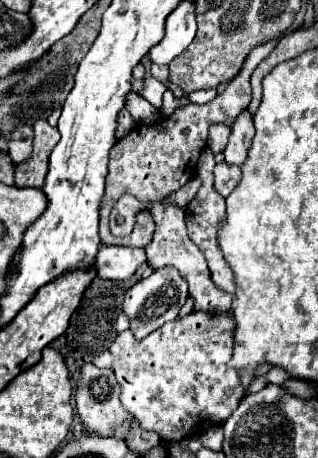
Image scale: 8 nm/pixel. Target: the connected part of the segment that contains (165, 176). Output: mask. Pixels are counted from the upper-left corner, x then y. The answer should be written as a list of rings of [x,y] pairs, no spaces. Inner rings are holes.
[[[281,37],[267,41],[265,45],[259,45],[257,49],[253,49],[253,53],[249,53],[249,57],[245,59],[245,65],[241,67],[241,73],[237,73],[237,77],[233,77],[233,81],[229,81],[227,89],[223,93],[219,93],[213,101],[209,101],[205,105],[189,103],[189,105],[179,107],[173,115],[163,119],[163,131],[155,131],[153,127],[147,127],[147,125],[137,125],[127,137],[117,141],[117,145],[111,149],[107,187],[105,187],[105,195],[103,195],[101,209],[99,209],[99,215],[101,215],[99,235],[101,235],[101,241],[105,245],[145,247],[151,241],[155,225],[153,225],[149,209],[143,209],[137,213],[135,229],[127,237],[111,235],[111,229],[109,229],[111,209],[115,207],[119,197],[125,193],[137,197],[141,203],[153,203],[153,201],[161,201],[169,193],[183,187],[189,179],[193,179],[195,163],[197,163],[201,151],[205,149],[209,127],[215,123],[223,123],[227,127],[233,127],[241,109],[245,109],[251,101],[251,97],[247,97],[247,91],[249,91],[249,77],[251,77],[253,69],[275,49],[277,41],[281,41]]]

